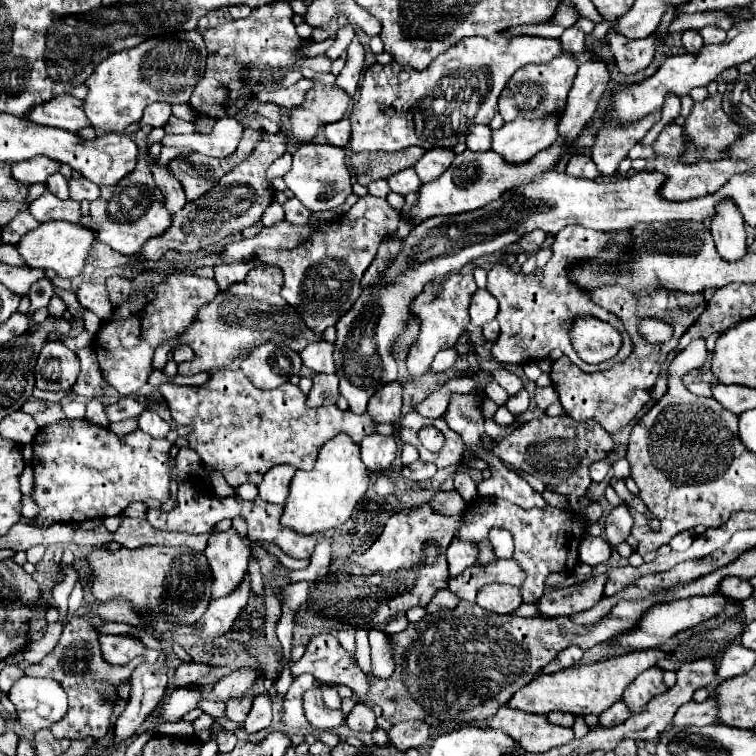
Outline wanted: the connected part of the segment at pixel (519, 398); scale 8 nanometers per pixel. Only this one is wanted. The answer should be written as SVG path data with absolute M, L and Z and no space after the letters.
M519 391L517 395L511 395L505 403L505 407L515 415L519 417L527 407L529 407L529 393L527 391Z

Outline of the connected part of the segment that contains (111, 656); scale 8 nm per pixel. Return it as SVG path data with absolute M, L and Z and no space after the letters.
M123 633L123 635L101 635L99 637L103 657L109 663L127 663L133 657L143 655L147 649L145 643L133 635L133 633Z

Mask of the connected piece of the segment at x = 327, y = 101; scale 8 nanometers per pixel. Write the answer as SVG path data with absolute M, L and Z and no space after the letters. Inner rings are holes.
M315 85L303 103L289 111L289 137L295 143L311 143L325 123L335 123L347 115L351 99L339 87Z

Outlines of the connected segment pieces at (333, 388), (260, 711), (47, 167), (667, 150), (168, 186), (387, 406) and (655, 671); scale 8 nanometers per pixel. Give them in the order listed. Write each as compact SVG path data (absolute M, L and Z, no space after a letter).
M315 375L313 377L313 389L309 391L307 405L309 407L325 407L325 405L335 405L339 397L339 377L333 375Z
M255 695L253 707L251 707L243 727L251 735L251 733L267 729L269 725L271 725L271 699L269 699L269 695Z
M35 157L27 159L23 163L13 163L11 165L11 175L15 181L23 185L35 185L35 183L45 183L49 175L59 171L61 163L55 163L47 157Z
M667 125L653 143L653 151L665 157L683 155L683 147L687 147L687 141L683 139L683 127L679 125Z
M151 165L151 171L153 171L153 179L155 179L159 191L163 193L163 203L167 203L167 211L171 211L171 215L175 211L181 211L187 203L181 183L167 171L167 167Z
M401 383L383 385L371 399L367 413L375 419L375 423L395 423L401 415Z
M651 667L643 671L623 693L623 701L631 709L631 713L641 713L647 705L647 701L659 693L663 693L667 687L661 681L661 669Z

